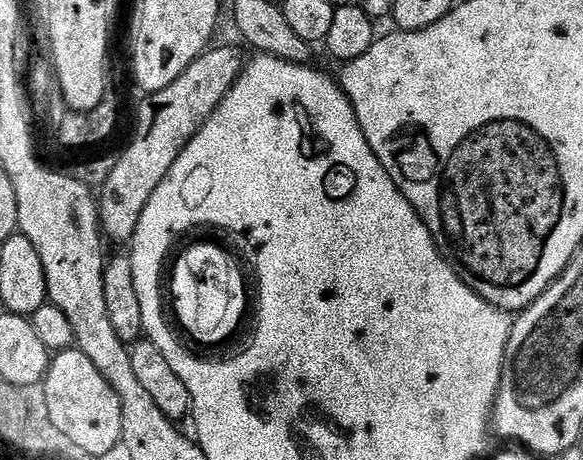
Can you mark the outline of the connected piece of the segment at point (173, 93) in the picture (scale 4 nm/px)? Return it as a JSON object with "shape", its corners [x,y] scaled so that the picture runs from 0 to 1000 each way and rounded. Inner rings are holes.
{"shape":[[[370,100],[343,117],[310,163],[286,183],[286,191],[254,207],[237,235],[235,285],[221,320],[206,330],[197,370],[170,413],[173,496],[182,520],[226,528],[252,435],[259,435],[266,409],[280,400],[317,315],[350,278],[420,150],[422,120],[413,120],[400,100]]]}

